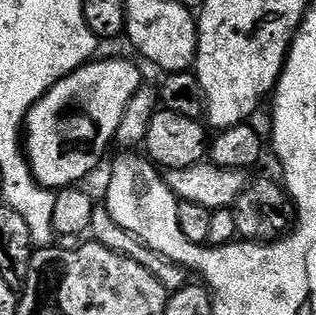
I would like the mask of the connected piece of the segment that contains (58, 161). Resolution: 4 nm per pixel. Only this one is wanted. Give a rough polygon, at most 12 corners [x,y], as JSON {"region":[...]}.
{"region":[[130,60],[84,64],[24,117],[38,183],[81,185],[144,86]]}

